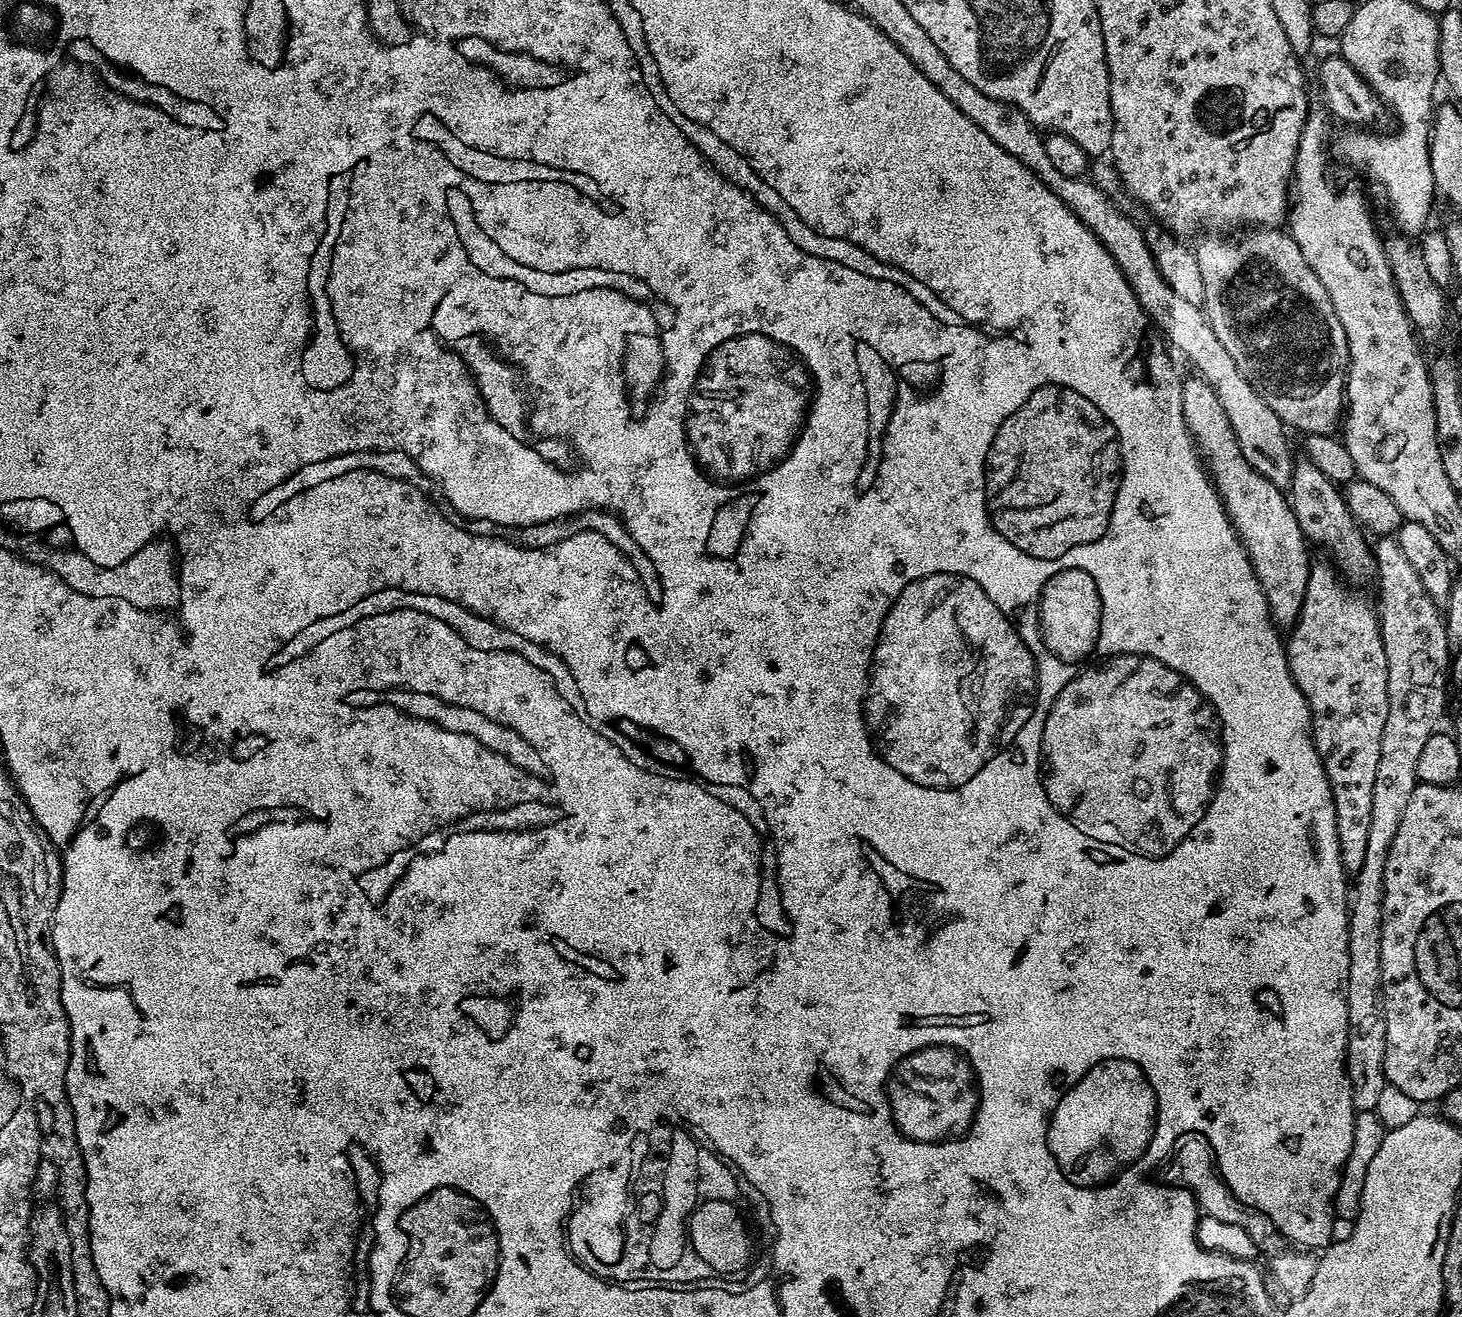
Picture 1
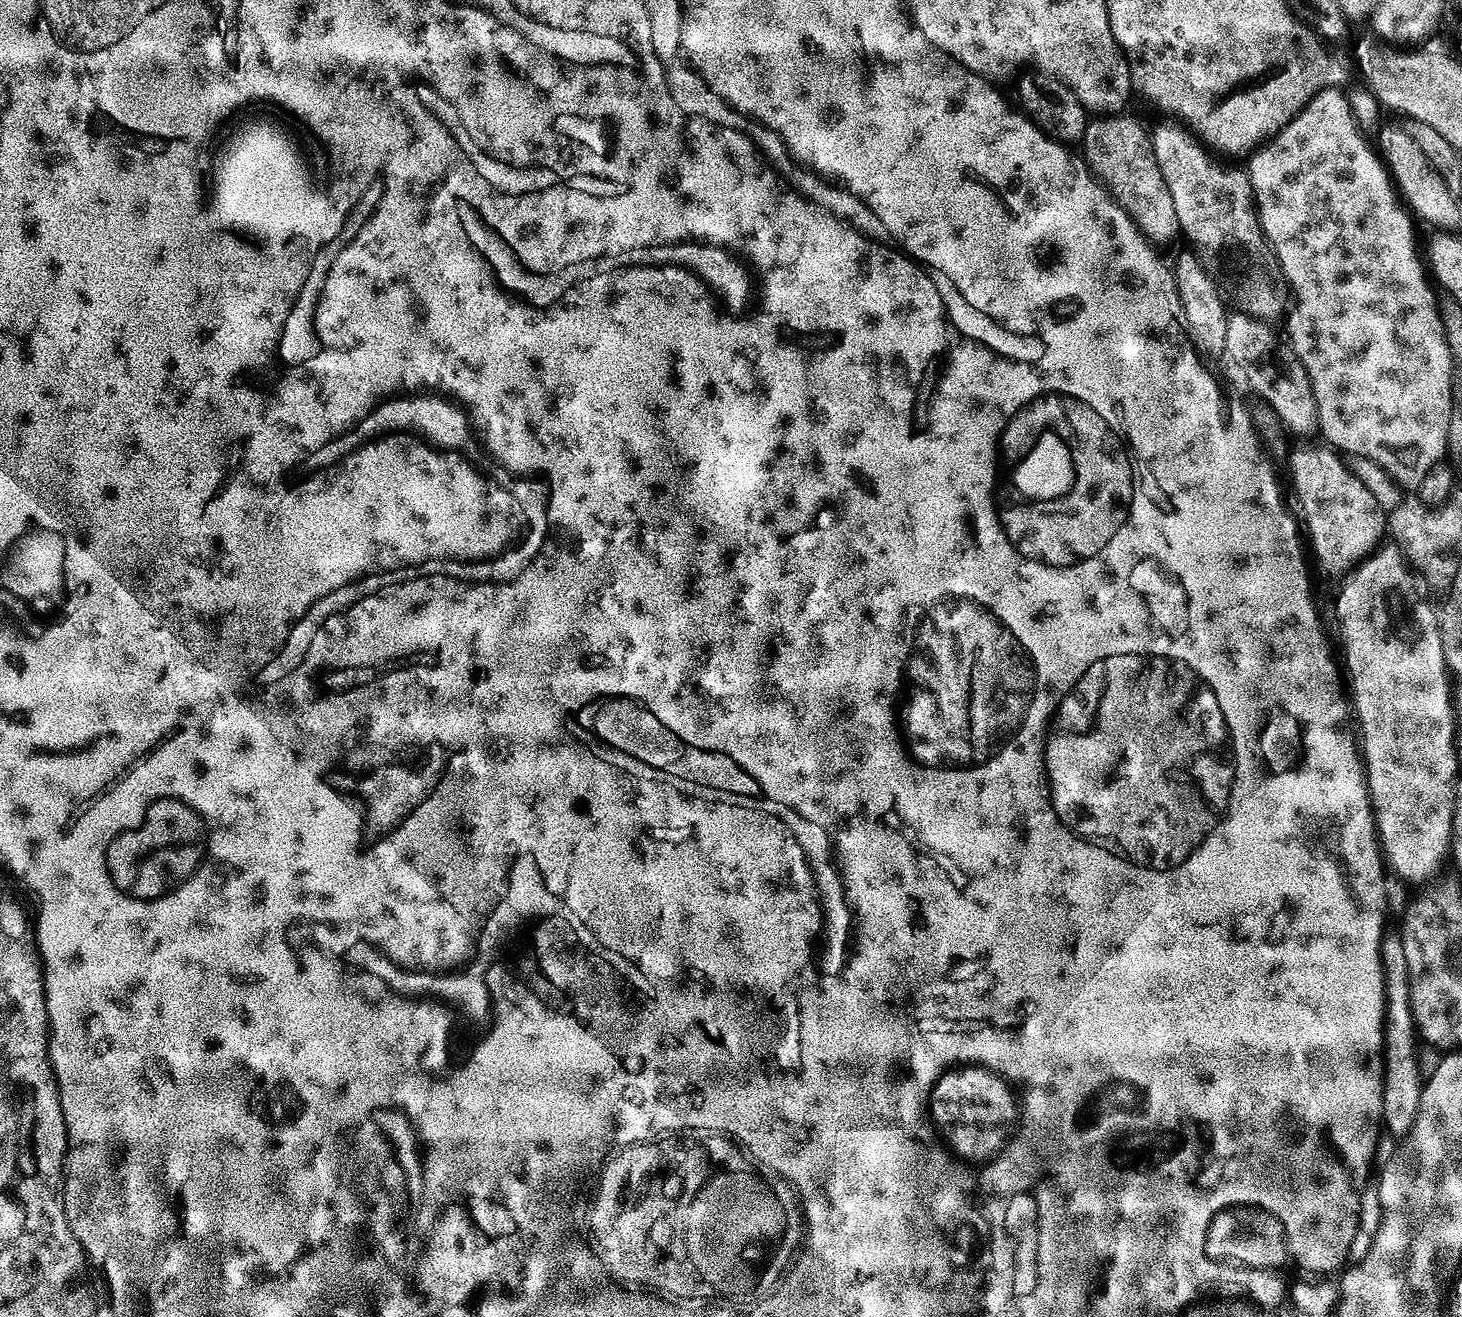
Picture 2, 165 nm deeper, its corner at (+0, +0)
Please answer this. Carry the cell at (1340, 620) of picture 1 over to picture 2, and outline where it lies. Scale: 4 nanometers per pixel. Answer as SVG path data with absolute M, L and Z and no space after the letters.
M1328 446L1300 447L1304 448L1294 449L1288 460L1288 472L1292 475L1292 488L1308 527L1306 540L1312 543L1317 562L1340 578L1377 551L1379 540L1386 536L1386 512L1374 502L1374 494L1350 474L1347 463L1337 451Z

